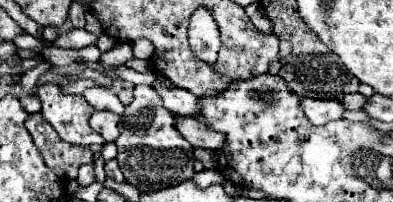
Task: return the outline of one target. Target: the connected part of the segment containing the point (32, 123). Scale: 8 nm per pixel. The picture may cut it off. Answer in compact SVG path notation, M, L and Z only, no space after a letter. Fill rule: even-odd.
M31 113L25 123L35 147L39 149L43 161L49 169L53 169L63 183L69 183L77 177L77 169L83 163L93 161L93 153L89 147L71 145L63 141L55 129L43 119L39 113Z

